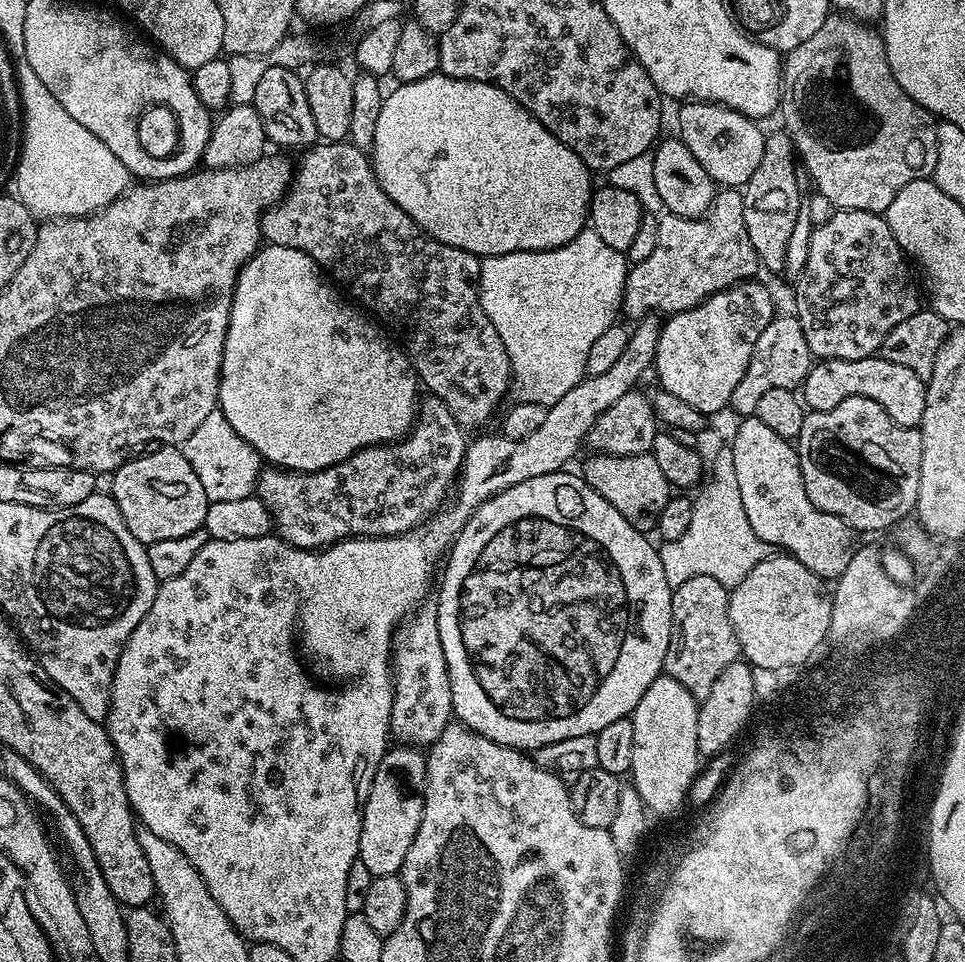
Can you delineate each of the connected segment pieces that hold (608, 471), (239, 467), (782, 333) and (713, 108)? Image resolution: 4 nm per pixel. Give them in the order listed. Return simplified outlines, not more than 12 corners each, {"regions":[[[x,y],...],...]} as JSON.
{"regions":[[[589,455],[582,475],[641,534],[670,498],[658,462]],[[219,410],[182,451],[209,503],[253,495],[262,461]],[[795,314],[773,315],[752,344],[731,411],[799,389],[813,363]],[[688,102],[678,139],[717,185],[740,188],[766,132],[721,104]]]}

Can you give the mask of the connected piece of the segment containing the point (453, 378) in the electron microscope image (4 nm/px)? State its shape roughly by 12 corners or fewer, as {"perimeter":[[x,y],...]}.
{"perimeter":[[320,142],[260,220],[385,320],[461,428],[509,395],[481,257]]}

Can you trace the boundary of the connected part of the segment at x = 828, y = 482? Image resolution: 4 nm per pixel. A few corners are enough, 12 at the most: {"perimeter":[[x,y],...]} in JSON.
{"perimeter":[[855,396],[794,445],[810,502],[853,530],[915,509],[919,427]]}

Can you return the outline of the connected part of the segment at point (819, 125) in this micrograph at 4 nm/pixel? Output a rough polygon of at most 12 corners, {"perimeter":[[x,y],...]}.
{"perimeter":[[843,14],[782,64],[778,116],[833,209],[929,179],[938,120]]}

